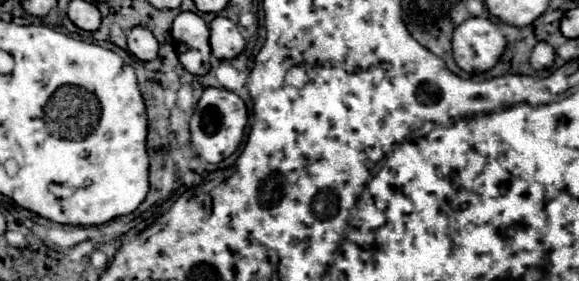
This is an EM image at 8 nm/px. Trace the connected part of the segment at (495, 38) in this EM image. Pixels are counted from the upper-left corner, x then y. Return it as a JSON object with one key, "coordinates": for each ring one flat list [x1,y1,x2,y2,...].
{"coordinates":[[468,18,454,30,452,52,464,72,490,70,506,48,506,38,494,22,486,18]]}

